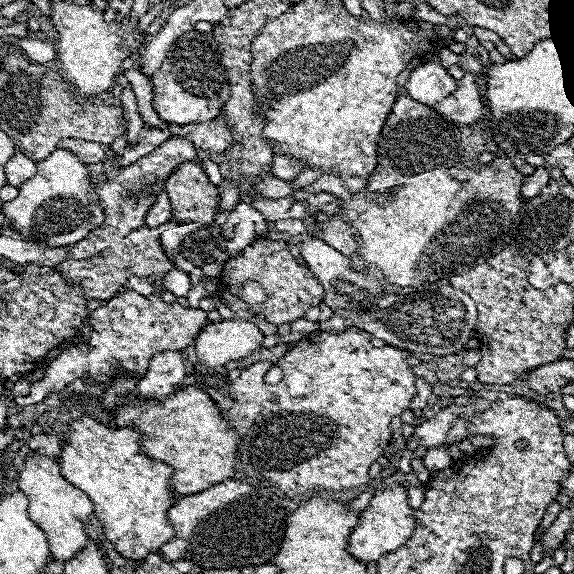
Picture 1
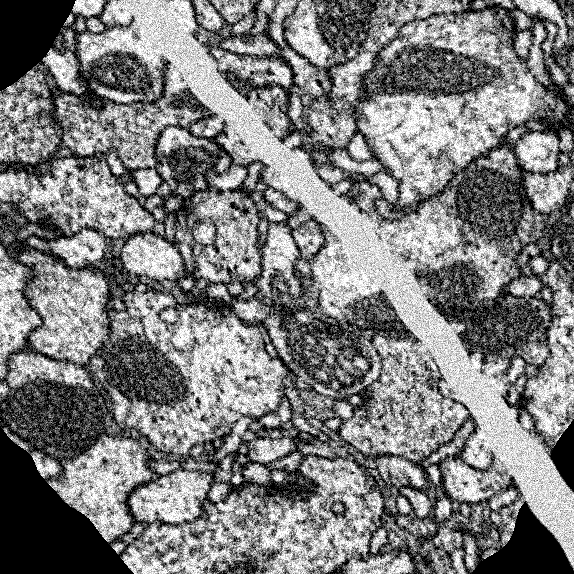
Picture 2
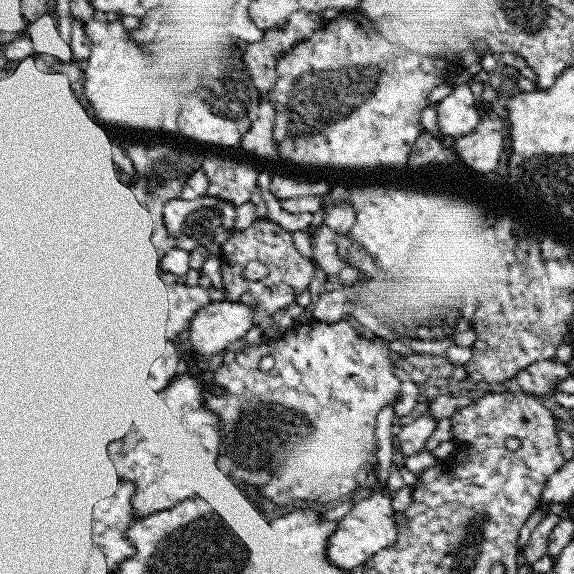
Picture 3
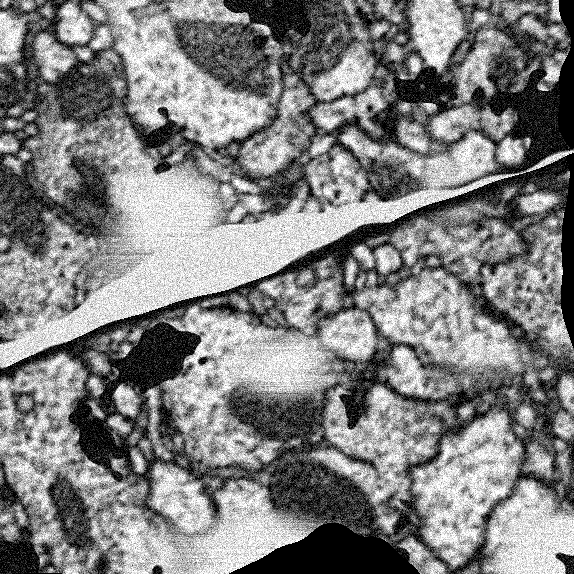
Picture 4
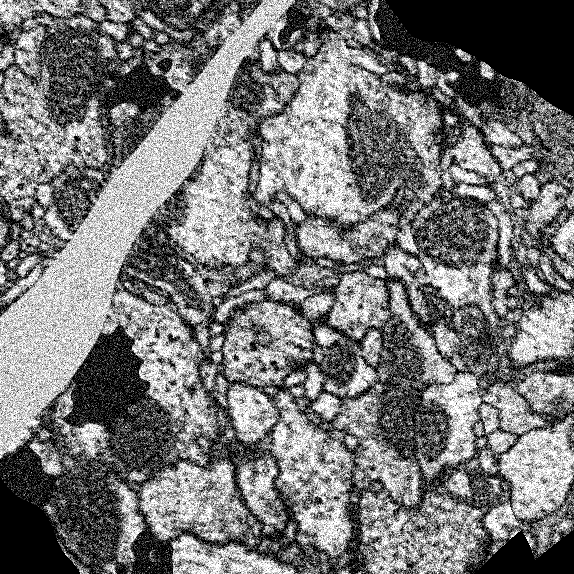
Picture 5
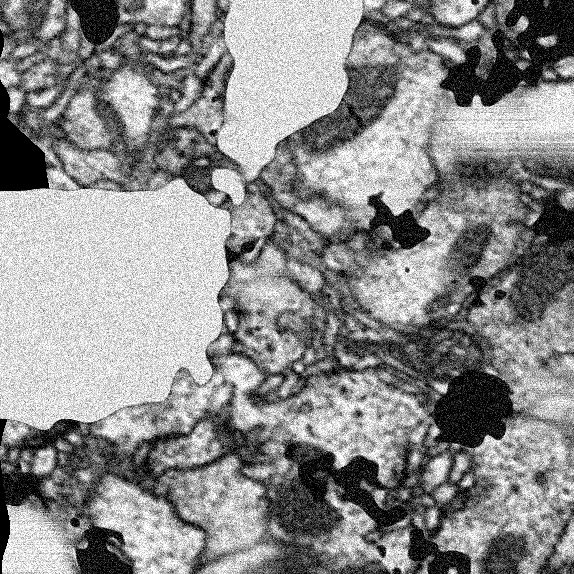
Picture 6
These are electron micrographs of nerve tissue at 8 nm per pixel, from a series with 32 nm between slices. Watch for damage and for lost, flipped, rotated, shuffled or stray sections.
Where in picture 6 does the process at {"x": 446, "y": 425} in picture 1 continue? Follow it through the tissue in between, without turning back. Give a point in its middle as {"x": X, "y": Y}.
{"x": 436, "y": 471}

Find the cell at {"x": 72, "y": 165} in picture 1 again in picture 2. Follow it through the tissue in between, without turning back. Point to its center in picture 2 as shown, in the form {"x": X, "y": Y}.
{"x": 123, "y": 65}

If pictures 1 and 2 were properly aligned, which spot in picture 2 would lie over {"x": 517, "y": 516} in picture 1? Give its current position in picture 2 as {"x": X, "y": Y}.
{"x": 294, "y": 565}

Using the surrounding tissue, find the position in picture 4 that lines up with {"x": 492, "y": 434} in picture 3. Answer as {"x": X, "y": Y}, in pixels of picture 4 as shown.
{"x": 44, "y": 390}

